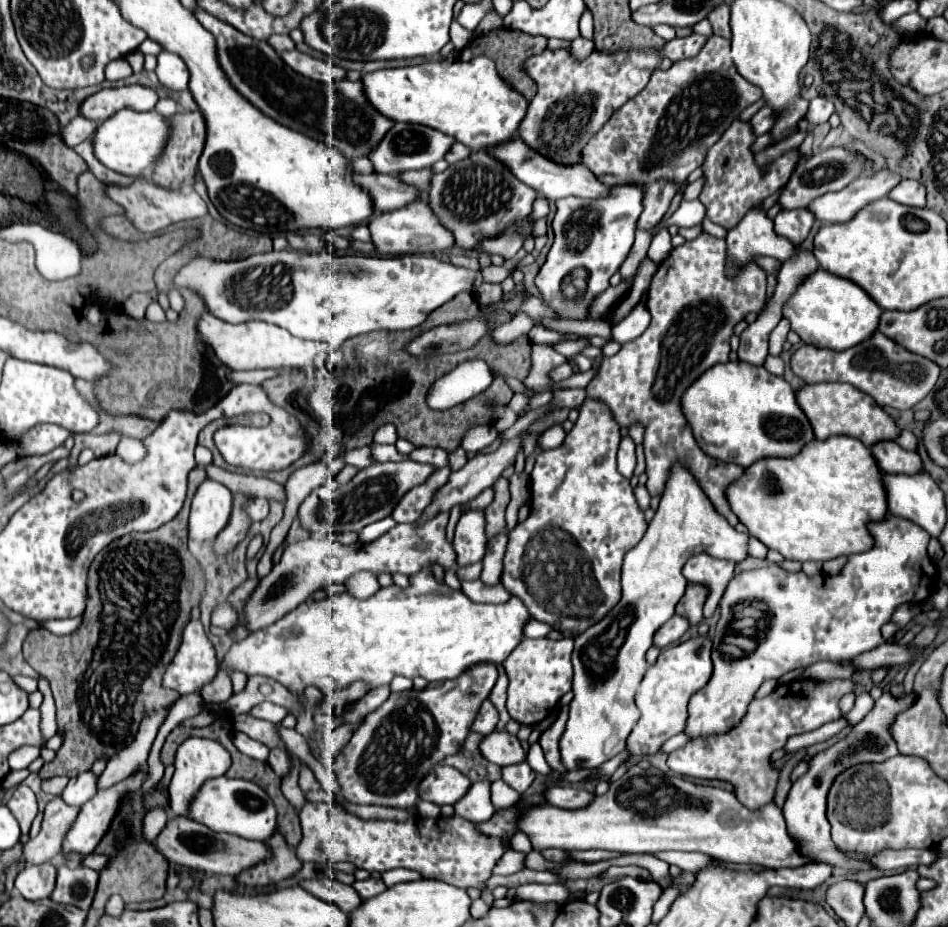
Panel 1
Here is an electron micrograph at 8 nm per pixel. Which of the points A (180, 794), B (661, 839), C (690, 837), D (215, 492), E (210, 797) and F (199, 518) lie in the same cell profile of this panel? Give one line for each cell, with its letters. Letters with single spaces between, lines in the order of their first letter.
A
B C
D F
E

